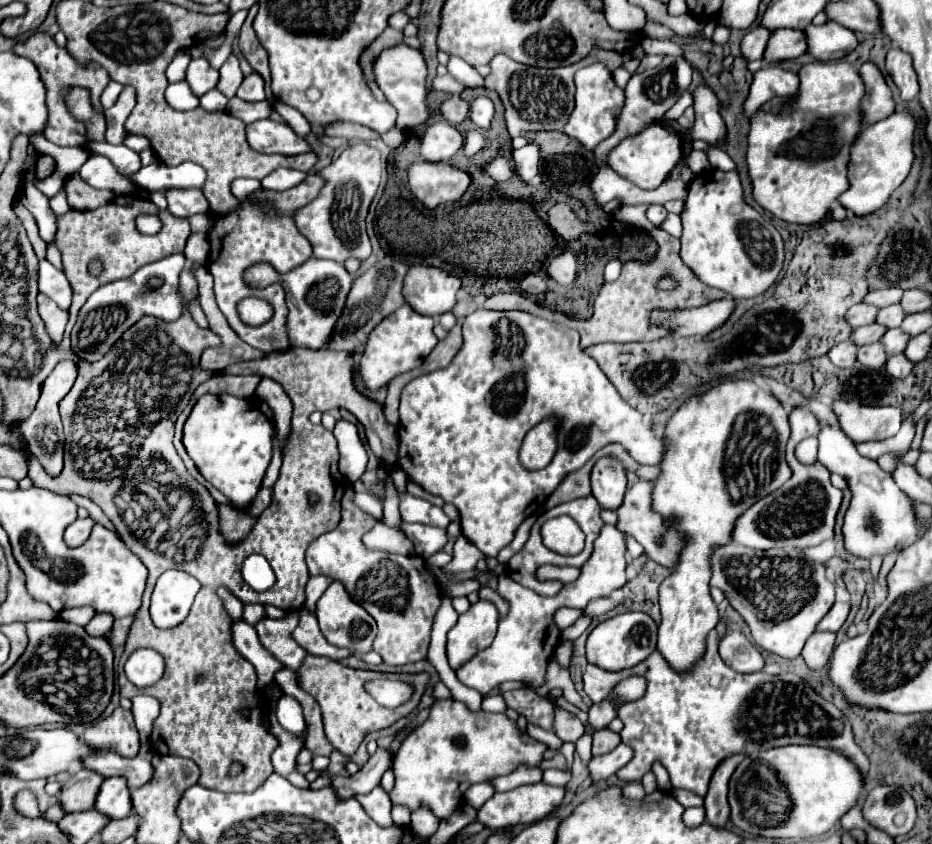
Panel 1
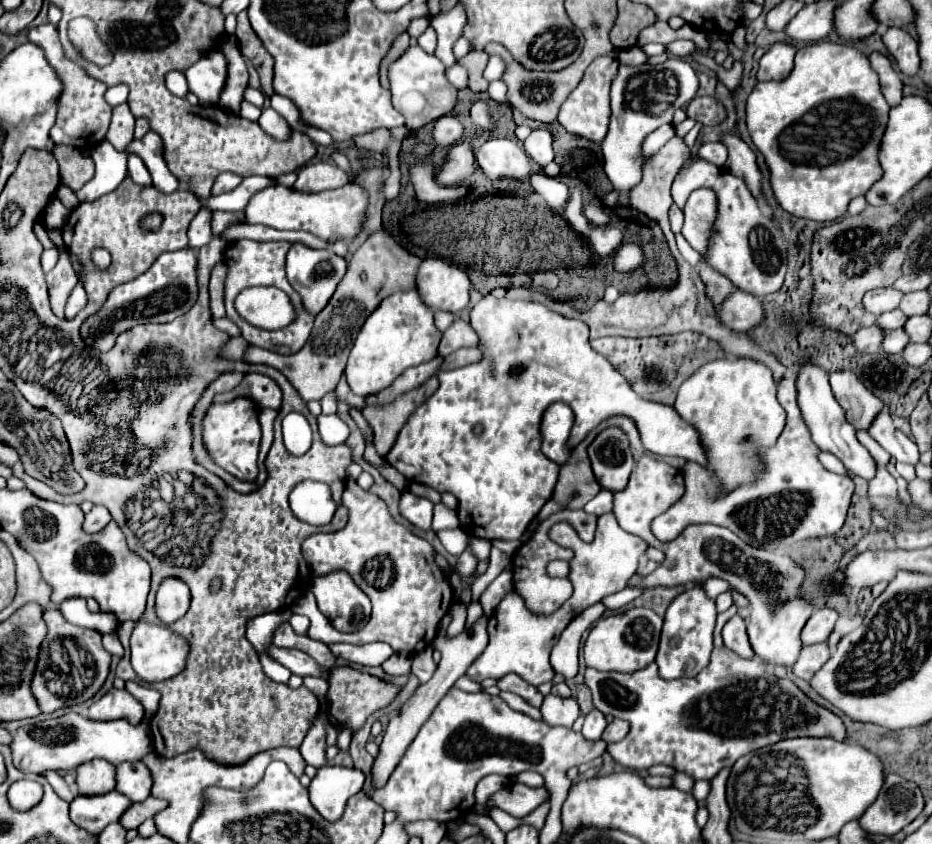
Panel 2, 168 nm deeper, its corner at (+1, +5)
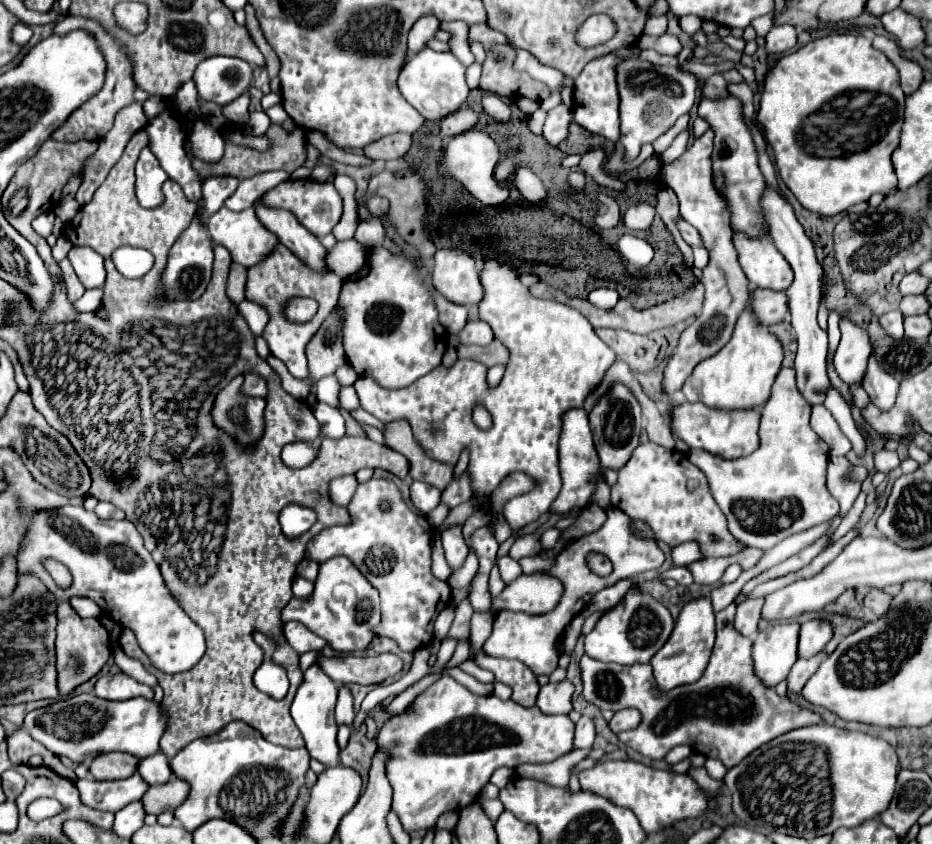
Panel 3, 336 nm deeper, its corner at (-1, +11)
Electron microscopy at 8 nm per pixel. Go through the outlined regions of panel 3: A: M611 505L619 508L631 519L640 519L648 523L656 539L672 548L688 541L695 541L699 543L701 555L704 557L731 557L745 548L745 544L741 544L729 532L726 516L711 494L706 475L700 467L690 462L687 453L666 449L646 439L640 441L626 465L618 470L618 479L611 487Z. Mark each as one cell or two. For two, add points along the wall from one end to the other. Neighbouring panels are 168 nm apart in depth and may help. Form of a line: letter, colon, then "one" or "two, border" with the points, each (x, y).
A: one

